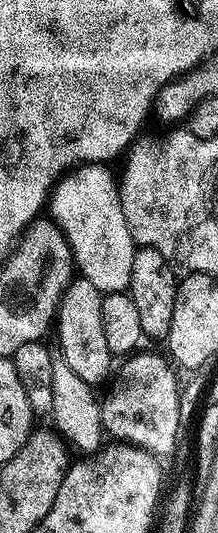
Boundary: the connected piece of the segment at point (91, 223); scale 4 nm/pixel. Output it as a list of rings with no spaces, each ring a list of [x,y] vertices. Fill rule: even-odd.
[[[90,163],[73,169],[56,182],[49,196],[50,218],[63,230],[63,236],[71,247],[74,270],[82,279],[90,281],[103,295],[126,292],[130,288],[133,257],[137,250],[135,238],[129,233],[129,225],[121,209],[116,180],[111,180],[111,169],[102,163]]]

